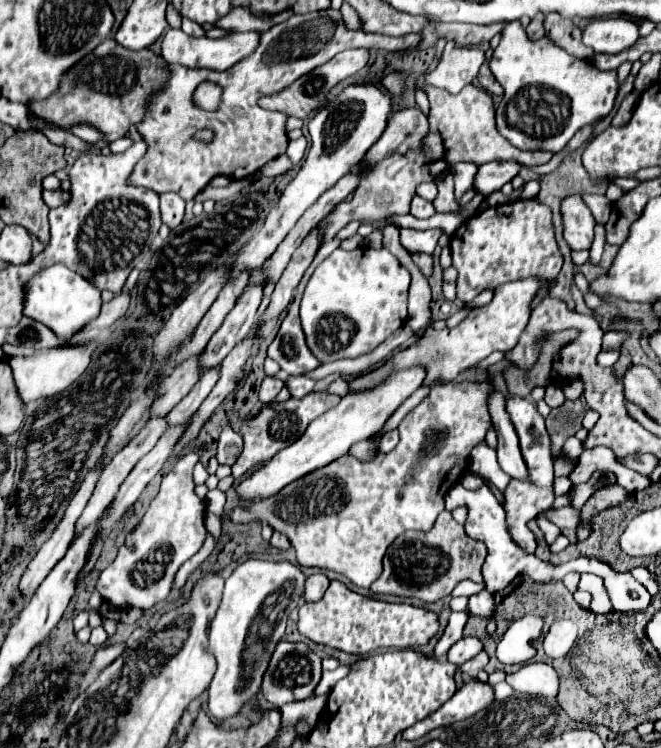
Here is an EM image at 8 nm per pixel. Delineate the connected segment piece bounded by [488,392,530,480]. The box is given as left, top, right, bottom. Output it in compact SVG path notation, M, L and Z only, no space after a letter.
M494 392L490 396L490 414L492 422L498 434L498 462L504 472L508 472L516 480L528 480L526 474L526 462L522 462L522 450L518 450L518 436L510 422L508 412L504 410L504 396L500 392Z

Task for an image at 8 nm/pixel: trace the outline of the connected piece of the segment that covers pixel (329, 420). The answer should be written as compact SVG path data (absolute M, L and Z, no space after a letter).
M420 366L418 368L408 368L404 372L400 370L400 372L390 374L390 378L386 378L386 382L382 382L380 386L376 386L372 390L364 390L364 392L356 392L356 394L346 394L336 408L332 408L326 414L322 414L320 418L316 418L294 444L282 448L274 458L270 458L270 462L264 462L250 476L246 476L236 486L238 498L244 500L244 502L254 502L258 498L270 498L270 496L278 494L290 482L294 482L294 480L306 476L308 472L312 472L316 468L322 468L322 466L330 464L332 460L348 454L348 450L356 442L368 440L372 434L376 434L384 426L388 416L414 390L420 388L424 376L426 376L424 368L420 368Z

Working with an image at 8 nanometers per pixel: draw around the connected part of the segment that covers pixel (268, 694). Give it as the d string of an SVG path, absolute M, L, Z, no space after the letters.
M282 640L282 642L278 642L278 646L270 658L270 666L264 674L260 692L272 706L280 708L282 704L308 698L314 692L314 688L318 686L320 678L322 678L322 658L310 648L310 644Z

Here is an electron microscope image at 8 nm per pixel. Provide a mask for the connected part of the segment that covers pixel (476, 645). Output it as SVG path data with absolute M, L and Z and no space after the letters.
M462 638L450 648L448 660L456 666L462 666L466 660L474 658L480 652L482 652L482 640L480 638Z

